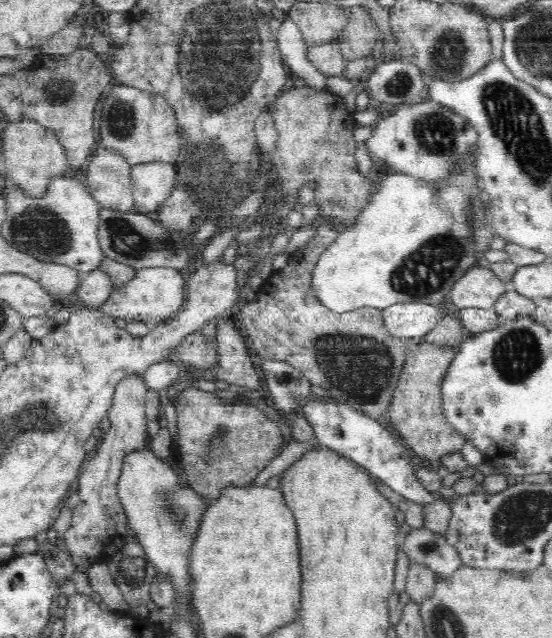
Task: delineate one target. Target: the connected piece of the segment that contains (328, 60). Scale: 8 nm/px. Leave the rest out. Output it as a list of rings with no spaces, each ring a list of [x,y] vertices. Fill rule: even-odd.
[[[336,40],[316,46],[308,46],[306,58],[314,64],[317,71],[320,71],[326,77],[342,77],[346,65],[348,65],[348,60],[342,57],[340,46]]]

